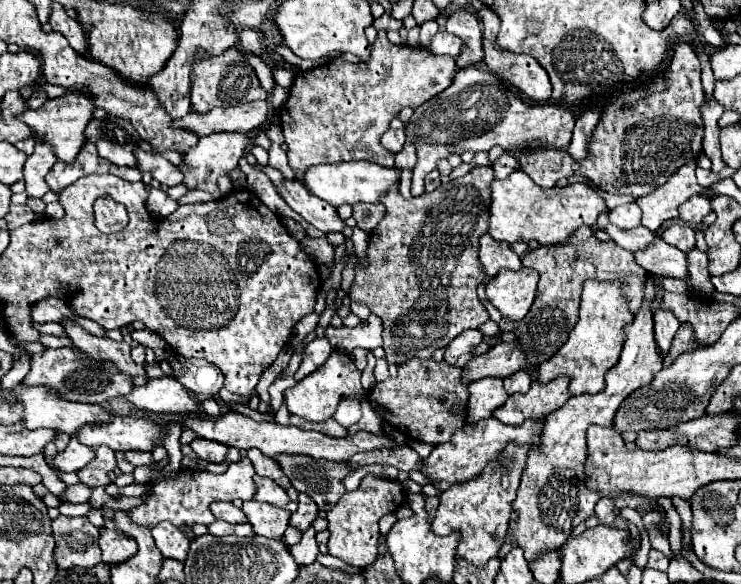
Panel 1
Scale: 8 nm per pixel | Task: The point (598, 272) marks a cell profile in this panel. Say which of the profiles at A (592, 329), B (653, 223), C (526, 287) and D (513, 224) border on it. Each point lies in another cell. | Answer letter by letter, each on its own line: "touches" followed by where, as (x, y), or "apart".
A: touches (578, 312)
B: apart
C: touches (534, 296)
D: touches (568, 238)

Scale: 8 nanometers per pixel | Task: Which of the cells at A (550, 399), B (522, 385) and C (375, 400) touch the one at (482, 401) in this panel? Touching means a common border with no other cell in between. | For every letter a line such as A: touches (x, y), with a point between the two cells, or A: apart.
A: touches (501, 405)
B: touches (504, 388)
C: touches (466, 402)

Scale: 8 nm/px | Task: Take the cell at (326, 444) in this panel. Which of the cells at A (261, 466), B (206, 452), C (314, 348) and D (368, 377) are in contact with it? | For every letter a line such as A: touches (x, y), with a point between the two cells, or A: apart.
A: touches (261, 452)
B: touches (214, 441)
C: apart
D: apart

